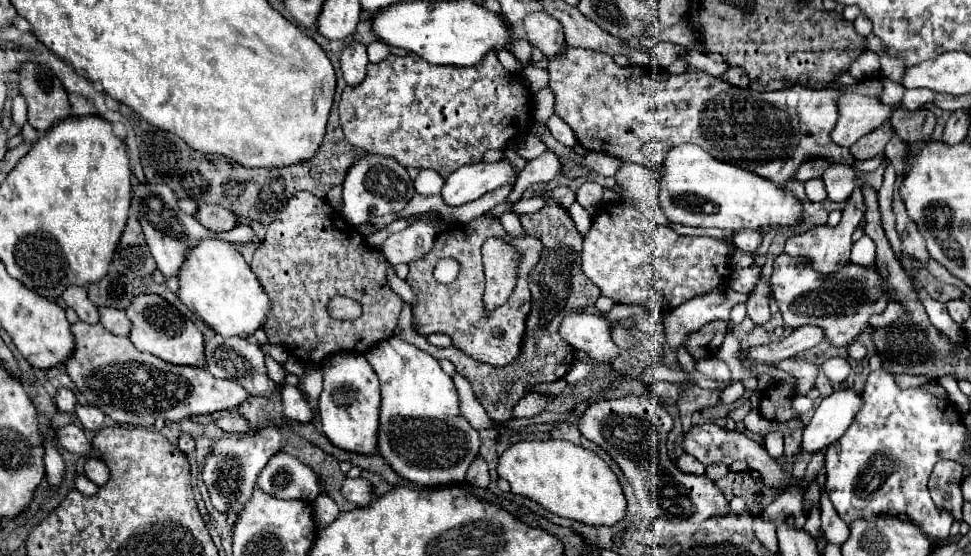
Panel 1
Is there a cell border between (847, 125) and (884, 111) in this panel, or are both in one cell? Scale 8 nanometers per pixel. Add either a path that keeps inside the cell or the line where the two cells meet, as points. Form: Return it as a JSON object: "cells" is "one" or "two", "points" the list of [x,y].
{"cells":"one","points":[[853,126]]}

